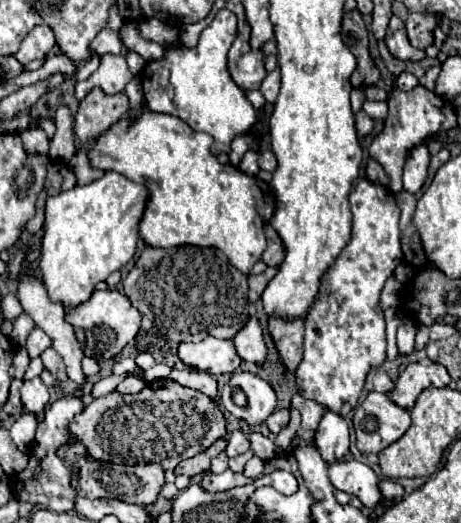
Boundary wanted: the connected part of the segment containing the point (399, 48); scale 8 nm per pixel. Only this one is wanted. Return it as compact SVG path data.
M391 16L385 42L389 46L391 56L395 56L399 60L413 60L413 62L417 62L417 60L425 58L425 52L415 50L411 46L411 42L407 42L407 34L403 34L403 22L397 16Z

